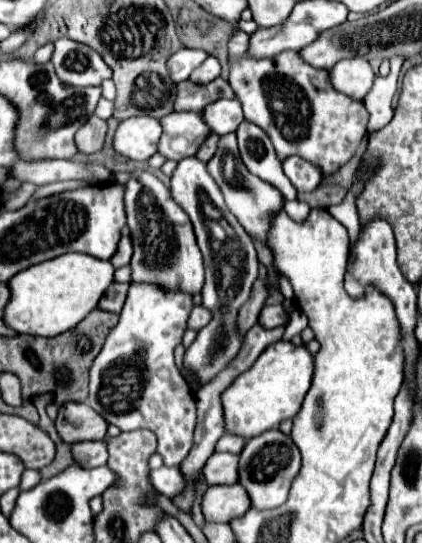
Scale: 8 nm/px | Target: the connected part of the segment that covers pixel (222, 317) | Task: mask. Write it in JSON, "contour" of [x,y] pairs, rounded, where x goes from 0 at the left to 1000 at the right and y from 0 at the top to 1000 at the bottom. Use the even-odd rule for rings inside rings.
{"contour":[[[469,289],[431,293],[408,322],[403,348],[408,348],[412,370],[445,392],[464,425],[469,455],[483,470],[488,521],[479,532],[479,562],[502,573],[502,591],[469,610],[469,621],[441,643],[436,672],[469,691],[474,705],[493,705],[569,646],[573,624],[559,606],[559,580],[564,580],[564,565],[592,547],[597,525],[611,510],[611,473],[592,436],[569,418],[559,400],[545,396],[526,366],[521,344],[498,326],[488,300],[479,300]]]}

